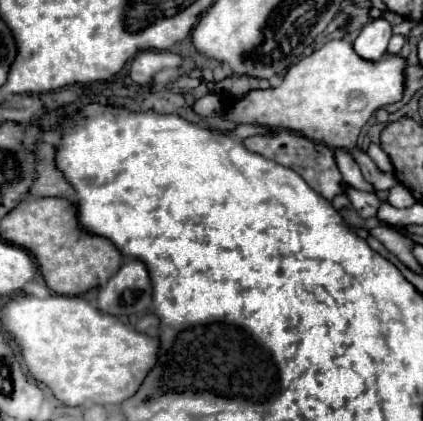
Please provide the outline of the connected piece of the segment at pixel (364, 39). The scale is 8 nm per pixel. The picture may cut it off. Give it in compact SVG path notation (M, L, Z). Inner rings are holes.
M373 19L361 29L359 37L353 41L353 47L359 53L359 57L363 57L367 61L377 61L387 51L387 43L389 43L391 35L393 33L391 33L389 21Z

